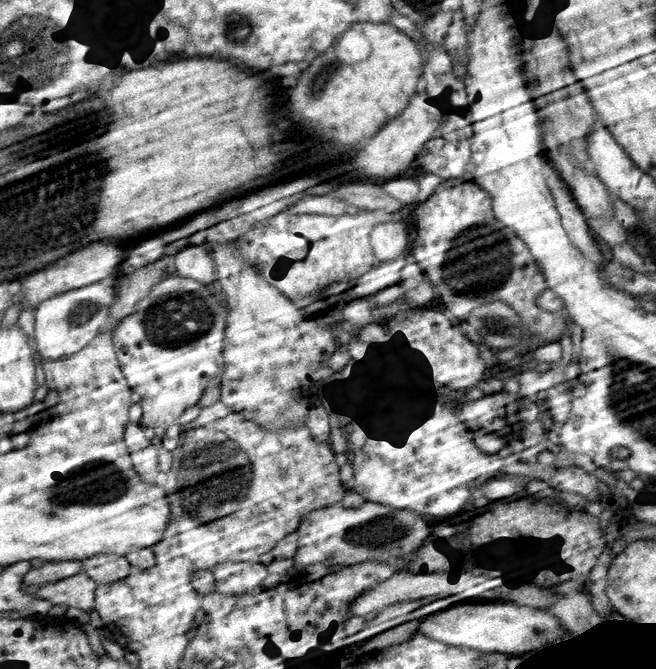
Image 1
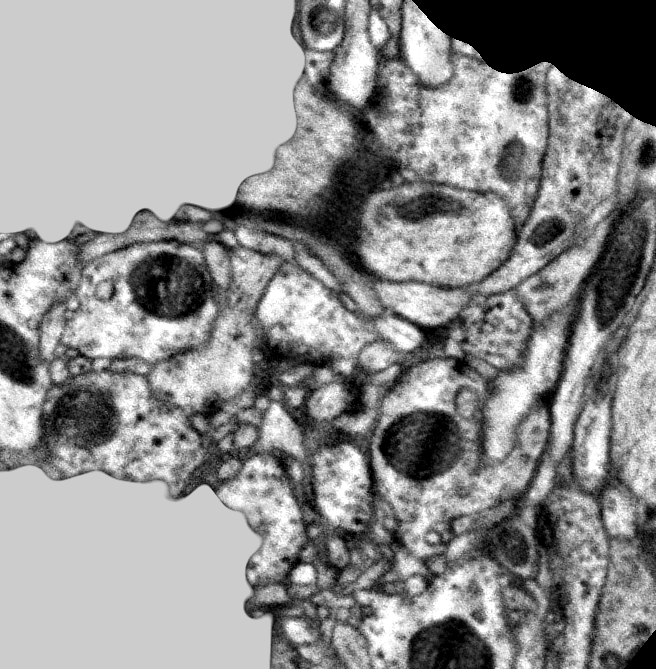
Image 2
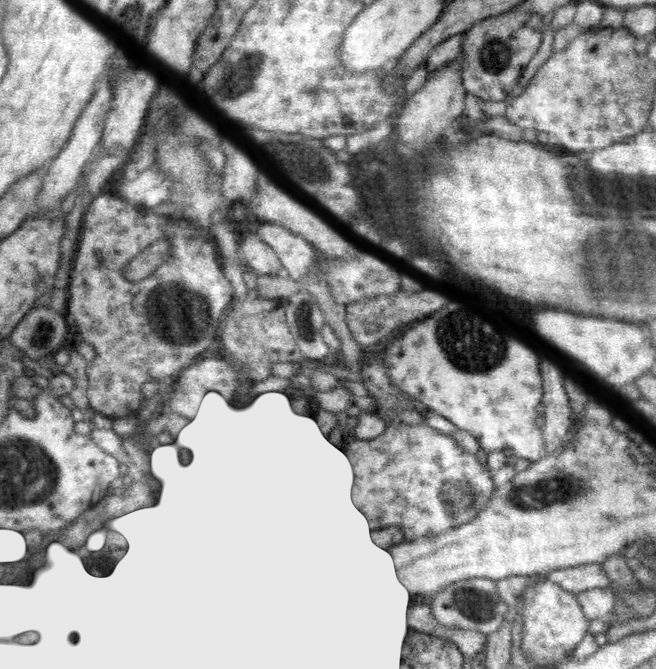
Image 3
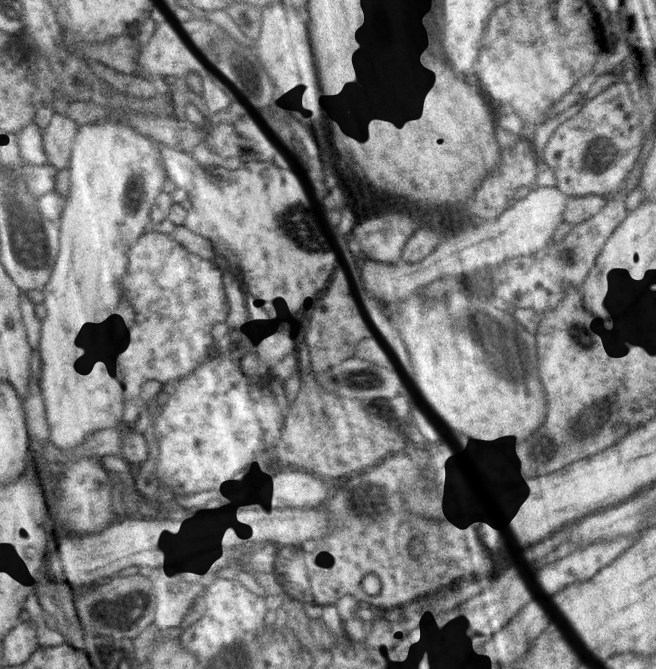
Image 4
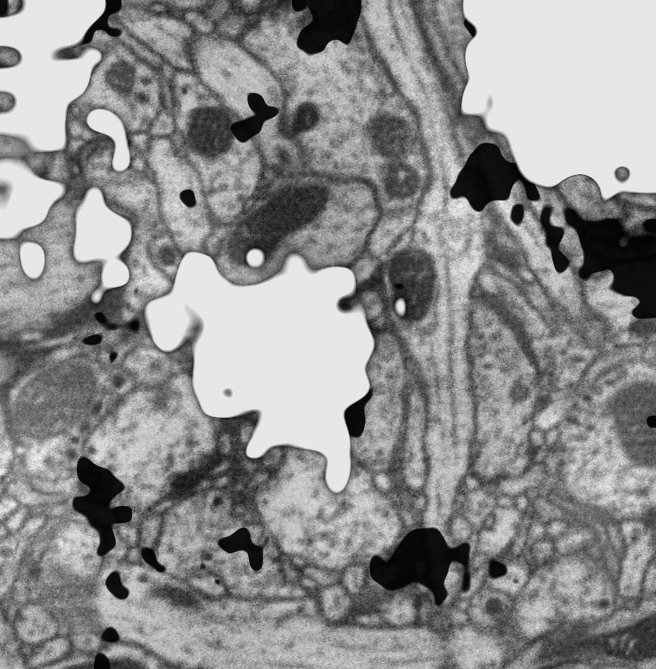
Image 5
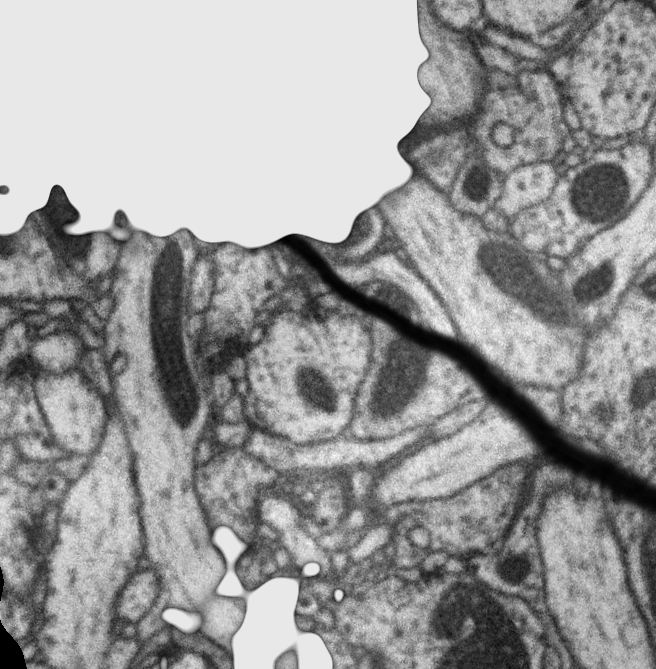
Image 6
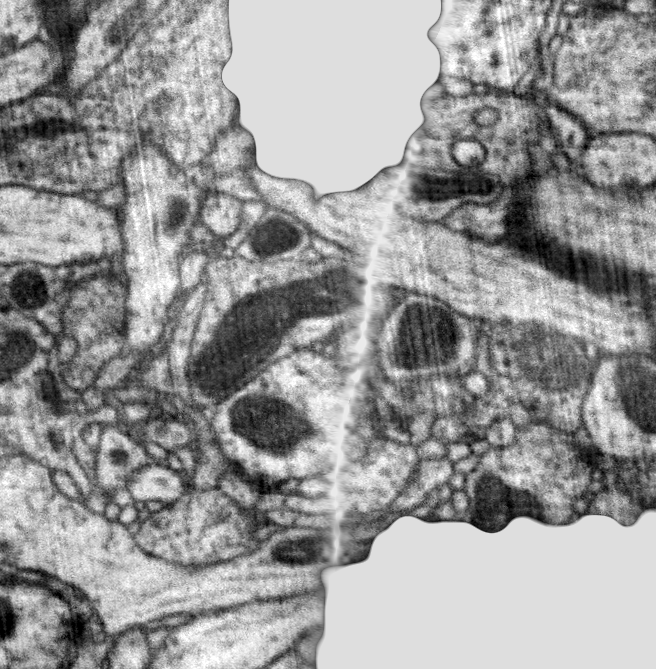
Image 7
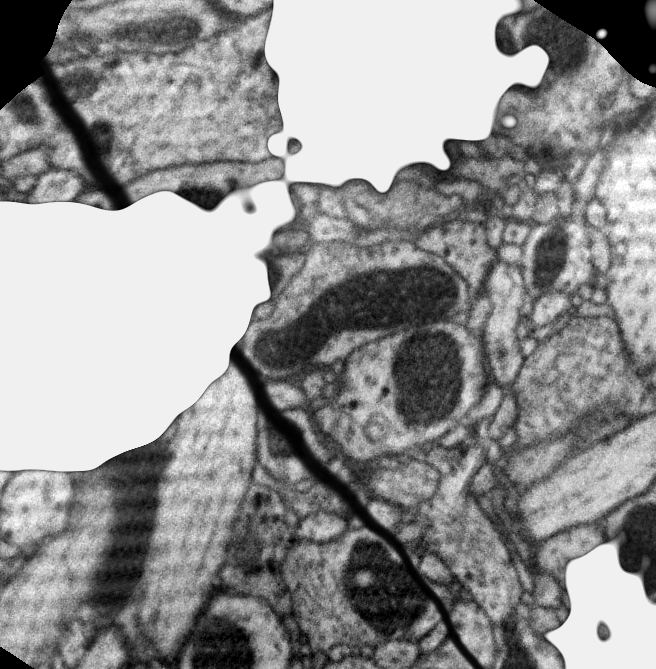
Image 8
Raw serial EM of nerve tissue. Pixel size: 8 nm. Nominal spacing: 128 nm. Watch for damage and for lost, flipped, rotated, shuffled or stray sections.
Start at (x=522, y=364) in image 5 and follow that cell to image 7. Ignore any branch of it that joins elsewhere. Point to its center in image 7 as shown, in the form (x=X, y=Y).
(x=93, y=317)

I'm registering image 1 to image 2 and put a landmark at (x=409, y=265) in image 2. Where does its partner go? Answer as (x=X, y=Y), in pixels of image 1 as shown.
(x=350, y=141)

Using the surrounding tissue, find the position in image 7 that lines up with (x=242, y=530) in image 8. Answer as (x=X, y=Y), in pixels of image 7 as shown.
(x=542, y=355)

